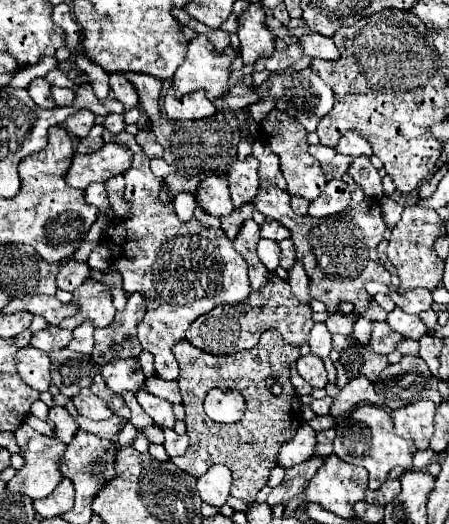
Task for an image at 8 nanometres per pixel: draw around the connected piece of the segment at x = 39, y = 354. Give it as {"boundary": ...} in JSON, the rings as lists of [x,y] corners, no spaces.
{"boundary":[[[23,347],[17,357],[17,373],[21,379],[37,391],[49,391],[51,375],[49,375],[49,355],[45,351],[37,351],[33,347]]]}

